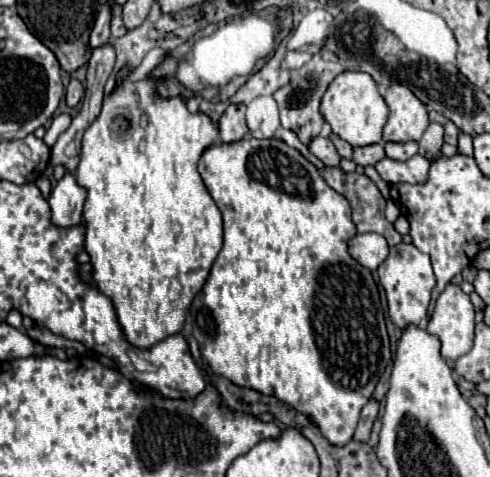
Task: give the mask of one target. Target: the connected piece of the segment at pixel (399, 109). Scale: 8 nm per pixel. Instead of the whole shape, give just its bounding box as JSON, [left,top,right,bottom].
[384,84,430,142]

